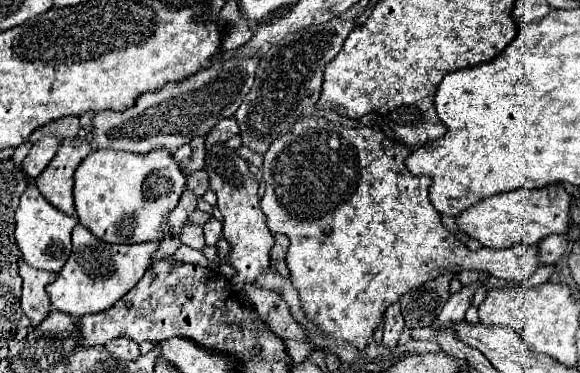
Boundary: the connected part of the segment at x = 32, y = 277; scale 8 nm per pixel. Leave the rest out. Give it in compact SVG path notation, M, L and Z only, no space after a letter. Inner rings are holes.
M20 259L20 277L24 281L24 285L22 285L22 311L32 321L32 327L40 325L42 319L46 319L52 311L46 287L56 279L56 273L40 271L40 269L36 271Z

